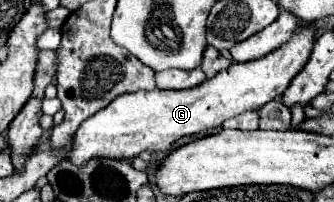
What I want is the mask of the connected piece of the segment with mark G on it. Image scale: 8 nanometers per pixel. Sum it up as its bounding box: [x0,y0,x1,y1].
[54,27,314,167]

